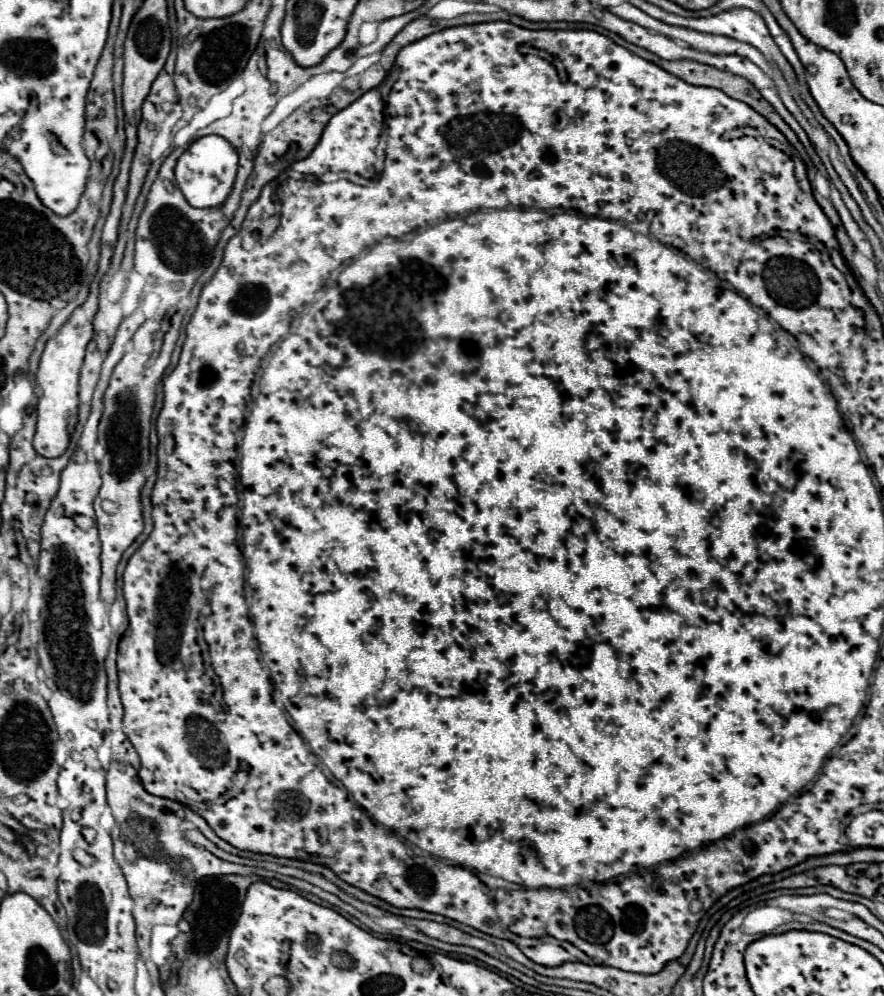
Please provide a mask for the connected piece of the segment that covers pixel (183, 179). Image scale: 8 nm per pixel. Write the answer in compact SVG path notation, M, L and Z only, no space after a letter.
M206 135L196 139L180 155L174 167L174 175L176 175L176 185L184 193L186 201L192 207L204 209L204 207L218 207L220 203L224 203L224 199L228 197L228 191L232 191L236 169L238 169L236 149L220 135Z

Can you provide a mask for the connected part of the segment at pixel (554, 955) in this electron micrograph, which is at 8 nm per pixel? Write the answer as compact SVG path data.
M540 943L534 947L522 947L522 953L526 957L530 957L532 961L540 963L540 965L550 965L556 967L560 963L568 963L568 961L576 961L574 955L570 955L564 947L552 945L552 943Z

